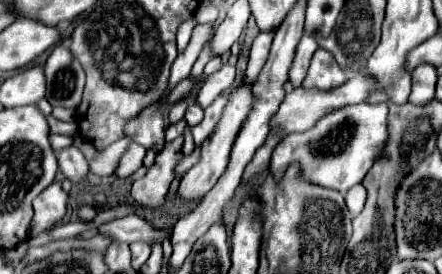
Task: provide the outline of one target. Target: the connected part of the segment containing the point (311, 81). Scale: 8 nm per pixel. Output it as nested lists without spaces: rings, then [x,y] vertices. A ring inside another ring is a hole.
[[[319,49],[313,55],[311,67],[307,71],[307,77],[303,81],[303,89],[335,89],[335,85],[343,85],[343,81],[347,81],[349,75],[343,73],[343,69],[339,69],[339,65],[335,65],[335,59],[331,57],[331,53],[327,53],[325,49]]]

